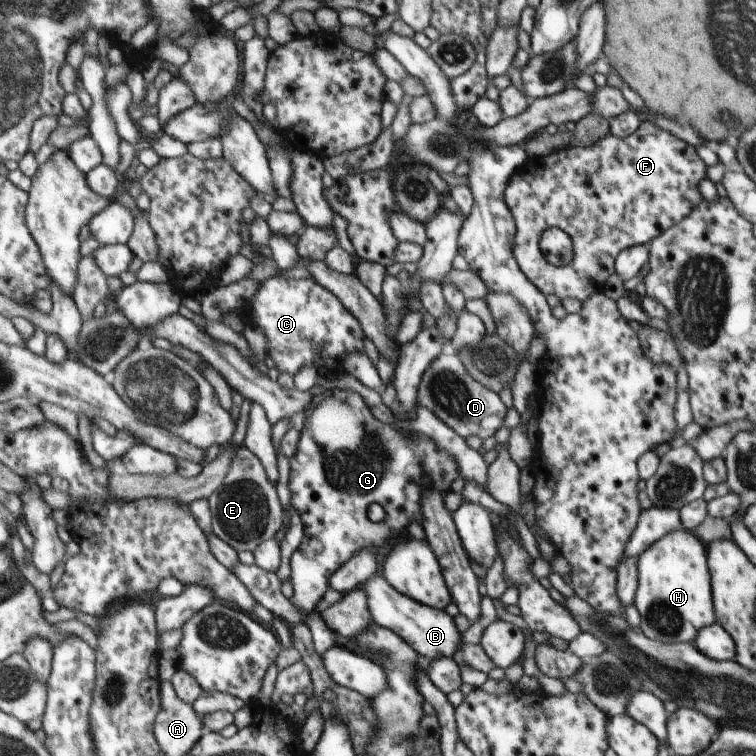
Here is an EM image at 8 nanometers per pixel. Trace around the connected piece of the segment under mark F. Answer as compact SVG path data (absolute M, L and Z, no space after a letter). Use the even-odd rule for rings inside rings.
M643 121L643 123L635 130L630 136L626 138L618 138L612 134L605 136L604 138L594 141L591 146L587 147L574 147L566 146L565 148L558 148L551 154L545 156L536 156L528 158L525 163L510 177L507 182L506 188L504 189L503 195L506 206L510 209L513 214L514 222L517 228L515 236L515 243L513 248L514 256L516 257L517 263L520 265L522 272L525 277L534 283L544 296L548 294L556 294L561 300L563 298L576 298L582 303L590 298L590 295L594 293L600 293L603 290L604 283L608 280L608 277L615 272L615 260L618 254L624 249L636 246L646 245L653 238L656 238L662 231L668 230L675 224L678 224L686 215L690 214L691 210L703 199L701 192L699 191L699 184L706 177L707 165L702 158L698 155L695 146L680 140L675 137L672 133L662 130L658 125L651 123L650 121ZM552 226L561 228L573 242L573 259L570 263L558 267L548 262L543 254L540 253L538 247L538 240L540 240L541 234Z

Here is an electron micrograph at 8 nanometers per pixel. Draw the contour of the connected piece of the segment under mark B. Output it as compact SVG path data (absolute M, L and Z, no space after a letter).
M377 574L368 579L362 588L366 591L367 605L375 624L389 628L413 647L419 656L418 666L426 670L436 658L455 658L462 635L454 623L454 618L445 610L420 604L400 594L383 576Z

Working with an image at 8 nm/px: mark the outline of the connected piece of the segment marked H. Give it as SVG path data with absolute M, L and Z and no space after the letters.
M674 531L639 556L636 605L644 636L661 643L694 643L700 629L716 623L706 545L691 531Z

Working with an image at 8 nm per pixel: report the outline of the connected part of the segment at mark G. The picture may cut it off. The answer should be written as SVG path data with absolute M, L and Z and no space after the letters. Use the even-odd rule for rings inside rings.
M352 389L348 390L348 396L344 398L348 401L334 395L328 396L312 410L307 430L300 433L296 452L289 458L288 488L291 491L291 506L298 511L304 525L302 542L291 556L290 581L294 595L290 600L303 613L315 611L316 605L328 592L330 577L358 551L372 546L377 554L378 546L382 548L394 534L401 534L410 522L416 520L422 524L421 500L427 489L432 488L446 496L451 491L452 482L461 476L456 459L448 451L440 450L431 438L378 421L362 396L358 392L352 392ZM372 502L384 508L386 516L383 521L375 523L368 519L368 506Z

